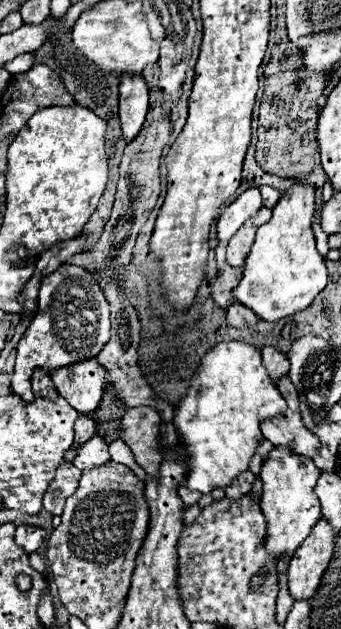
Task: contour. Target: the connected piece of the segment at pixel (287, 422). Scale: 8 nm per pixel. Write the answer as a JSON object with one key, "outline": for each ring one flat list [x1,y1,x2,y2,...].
{"outline":[[288,375,278,379,276,387,282,393,282,397,286,399,288,409,282,415,276,415,276,417,260,423,264,439,268,439,274,447,288,447,300,455,314,457,320,441,310,435,310,431,304,427,304,423,300,419,298,395,296,395,296,389,294,389,292,381,288,379]]}

